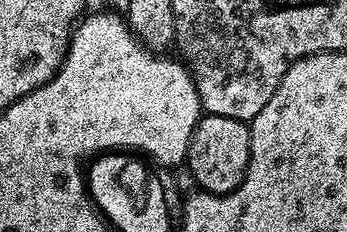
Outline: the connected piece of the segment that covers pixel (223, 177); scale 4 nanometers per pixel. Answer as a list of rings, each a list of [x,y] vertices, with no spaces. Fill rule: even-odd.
[[[209,113],[201,116],[190,139],[186,169],[205,193],[229,193],[242,183],[250,163],[250,128],[245,122]]]

